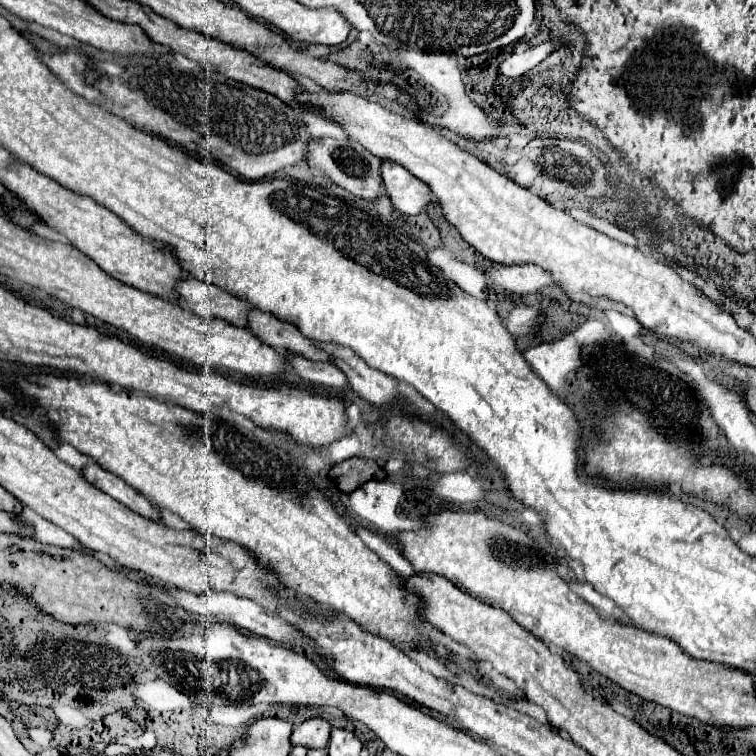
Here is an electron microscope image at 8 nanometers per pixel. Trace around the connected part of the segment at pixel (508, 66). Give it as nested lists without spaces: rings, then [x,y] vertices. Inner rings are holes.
[[[547,41],[547,43],[541,43],[537,47],[519,49],[499,65],[499,75],[507,77],[507,79],[519,77],[519,75],[531,71],[535,65],[539,65],[557,47],[559,47],[559,41]]]

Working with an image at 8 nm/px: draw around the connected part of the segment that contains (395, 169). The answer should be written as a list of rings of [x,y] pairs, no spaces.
[[[381,161],[381,179],[393,207],[405,215],[417,215],[431,201],[429,187],[395,161]]]

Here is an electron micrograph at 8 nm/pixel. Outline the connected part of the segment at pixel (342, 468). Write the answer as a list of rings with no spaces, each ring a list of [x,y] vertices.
[[[351,457],[347,461],[341,461],[333,465],[329,471],[329,479],[335,481],[339,491],[343,493],[353,493],[359,485],[367,483],[369,479],[385,479],[385,477],[387,473],[383,467],[363,457]]]

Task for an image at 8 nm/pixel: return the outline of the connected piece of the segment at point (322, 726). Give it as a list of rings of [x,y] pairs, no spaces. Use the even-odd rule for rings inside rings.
[[[313,717],[293,729],[291,743],[305,745],[307,749],[325,749],[329,743],[329,731],[331,731],[331,725],[325,719]]]

